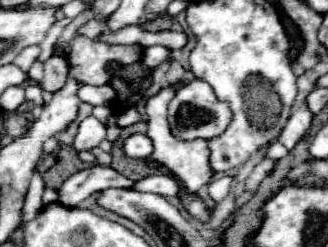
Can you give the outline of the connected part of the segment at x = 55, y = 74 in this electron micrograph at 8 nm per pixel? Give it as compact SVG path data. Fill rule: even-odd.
M50 57L44 61L44 81L42 87L50 93L60 91L68 79L68 65L64 57Z

